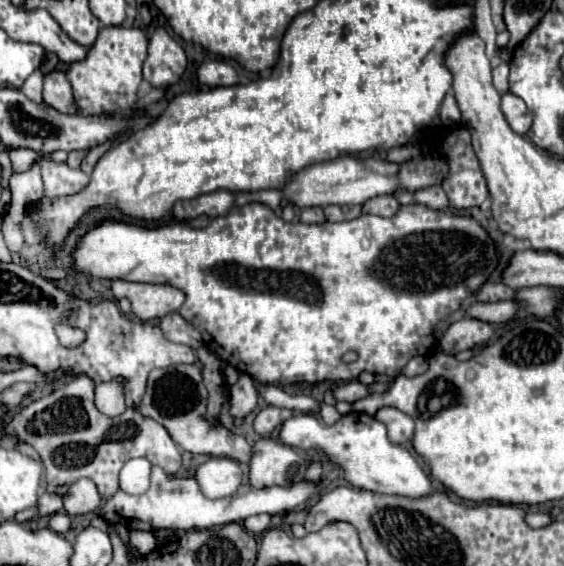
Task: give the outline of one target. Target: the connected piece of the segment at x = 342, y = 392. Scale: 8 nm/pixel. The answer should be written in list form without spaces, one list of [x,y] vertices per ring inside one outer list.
[[[354,380],[354,382],[340,384],[338,388],[332,390],[332,394],[334,394],[336,400],[344,400],[344,402],[354,404],[356,400],[360,400],[360,398],[364,398],[364,396],[368,394],[368,386],[364,386],[364,384],[360,384],[358,380]]]

